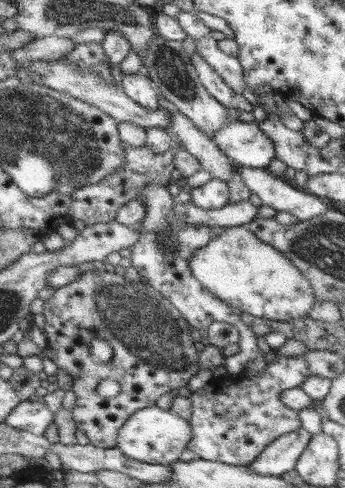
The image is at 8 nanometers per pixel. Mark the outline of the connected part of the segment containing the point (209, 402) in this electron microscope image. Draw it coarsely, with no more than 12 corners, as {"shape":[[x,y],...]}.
{"shape":[[278,357],[255,378],[229,373],[192,393],[189,449],[251,465],[303,428],[283,402],[311,375]]}

